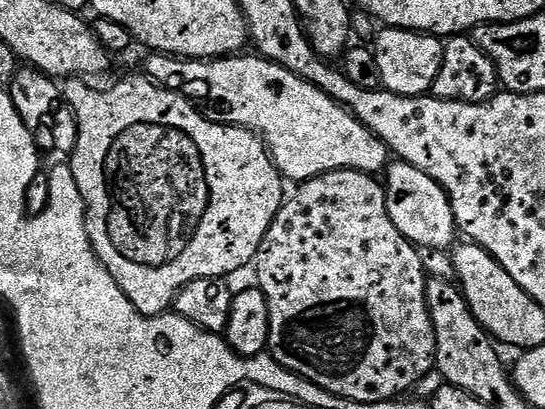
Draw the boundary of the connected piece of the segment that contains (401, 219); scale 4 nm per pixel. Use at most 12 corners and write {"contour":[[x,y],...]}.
{"contour":[[402,160],[386,167],[393,224],[424,251],[457,242],[447,193]]}

